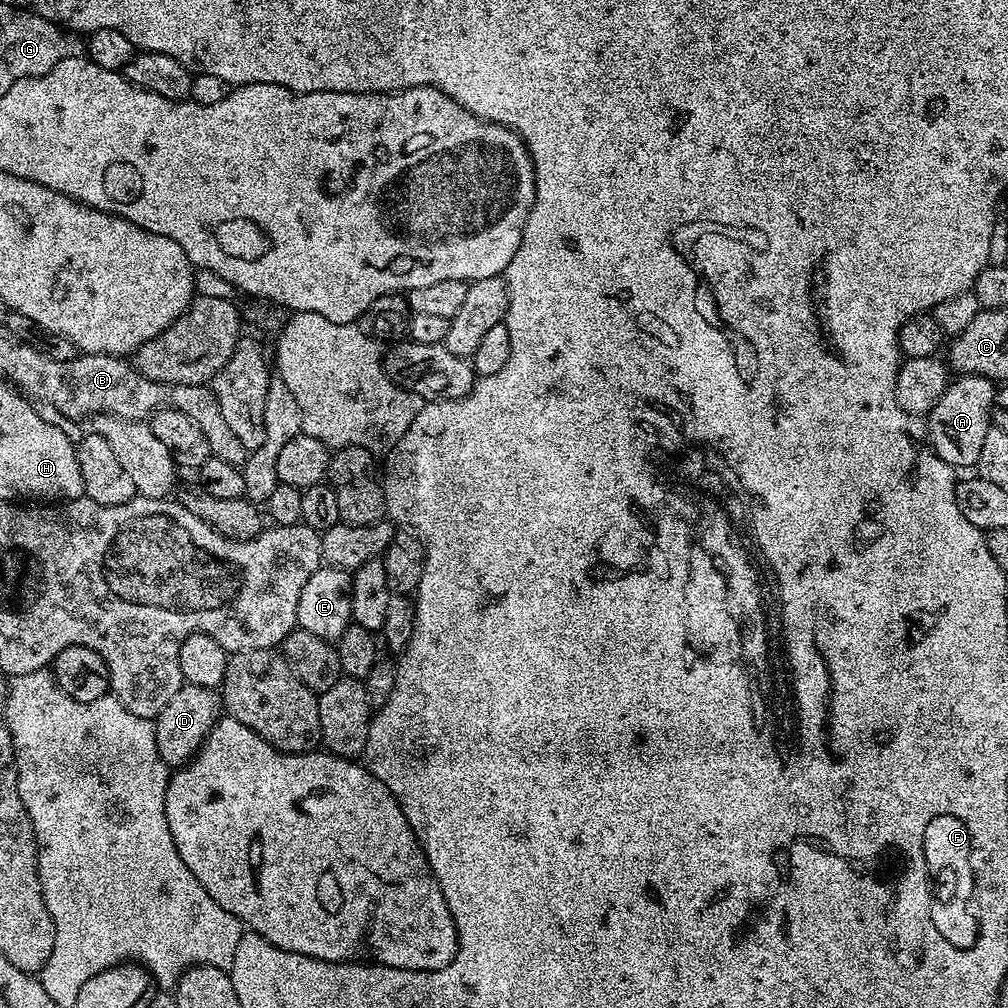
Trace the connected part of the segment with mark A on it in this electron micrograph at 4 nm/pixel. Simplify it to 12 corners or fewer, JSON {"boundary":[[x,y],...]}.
{"boundary":[[960,374],[926,417],[947,464],[975,469],[997,385]]}

